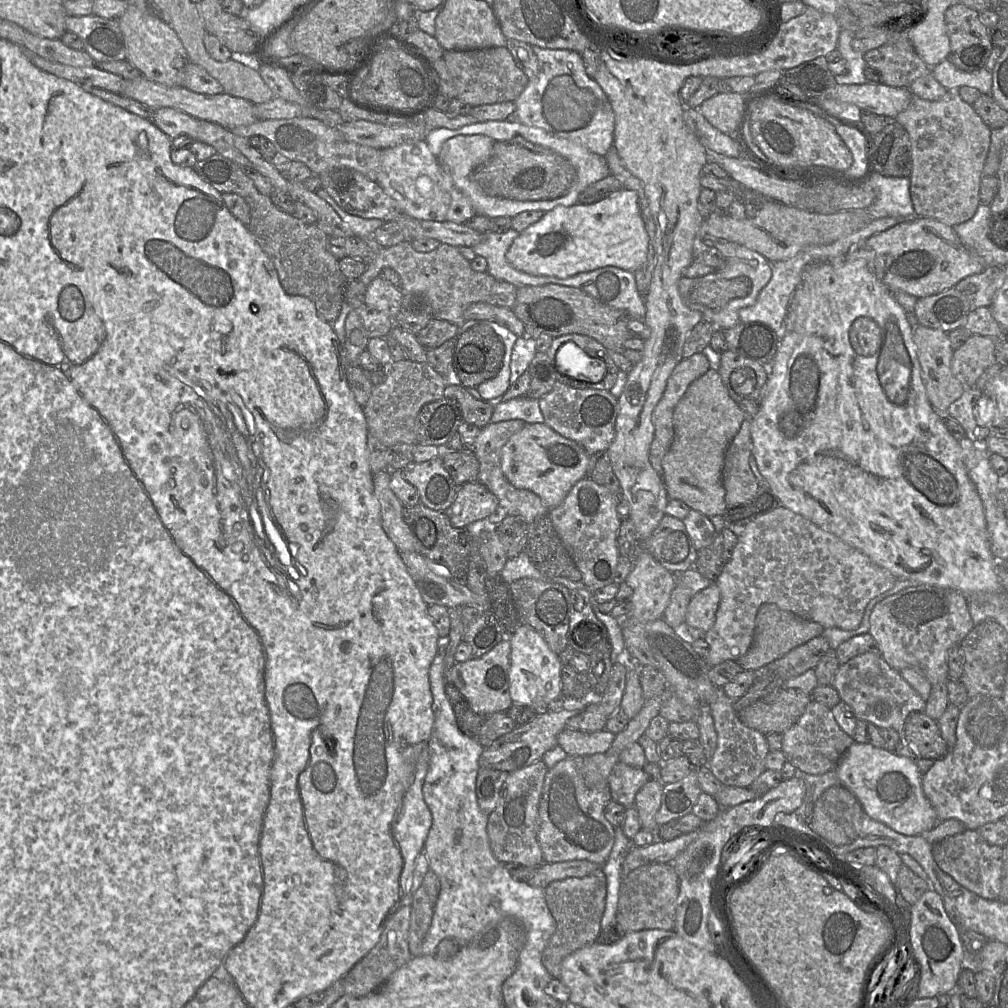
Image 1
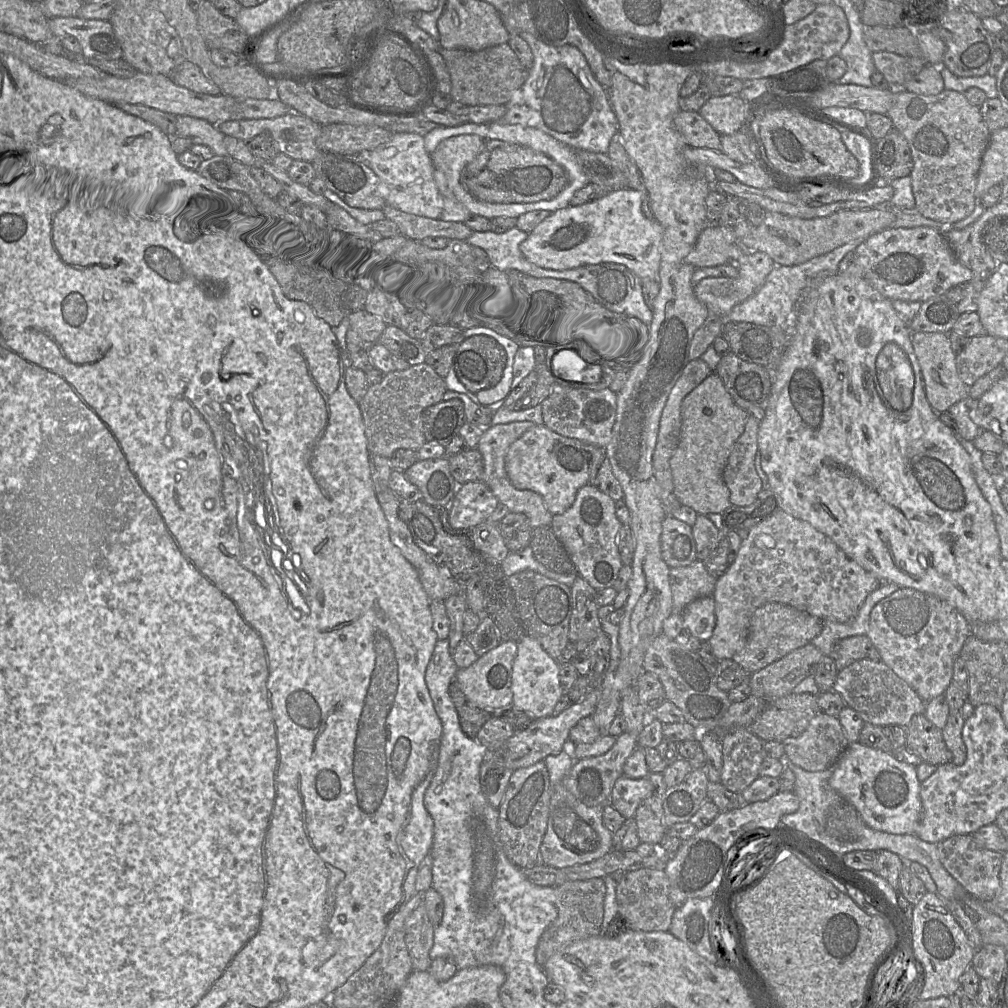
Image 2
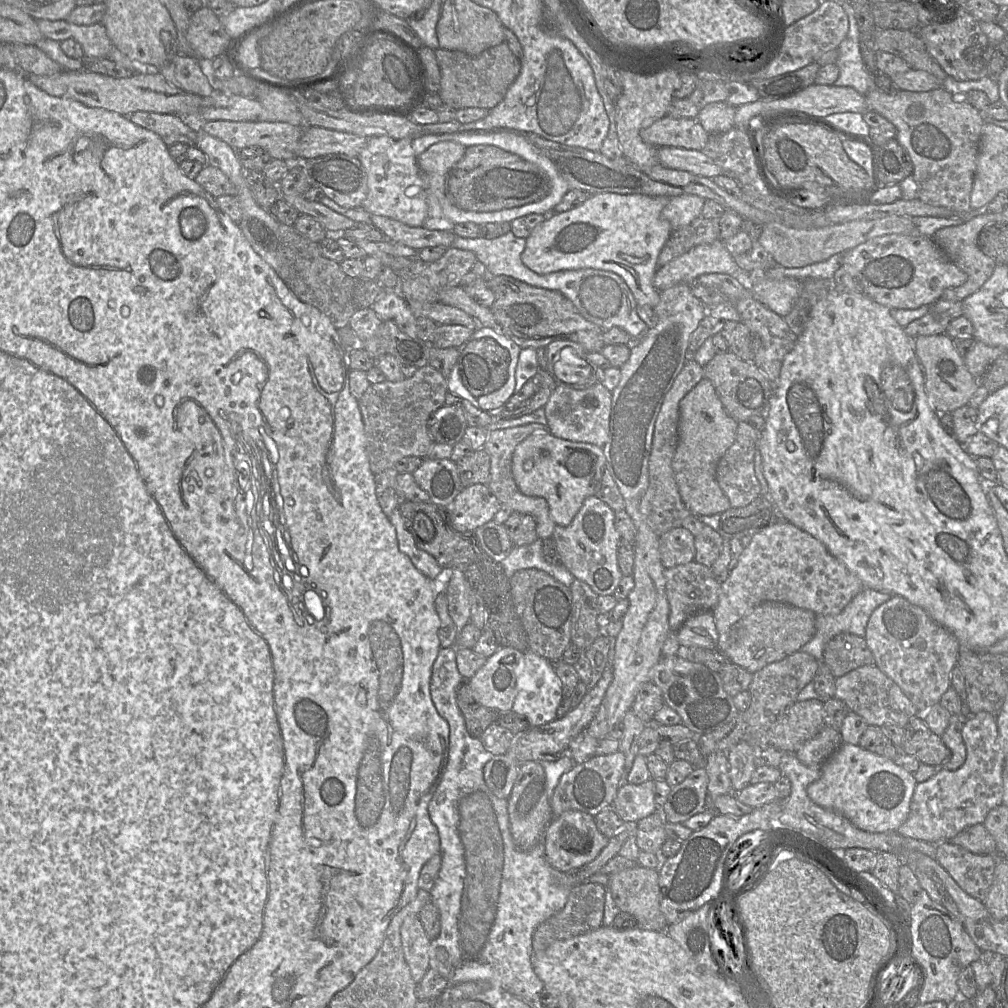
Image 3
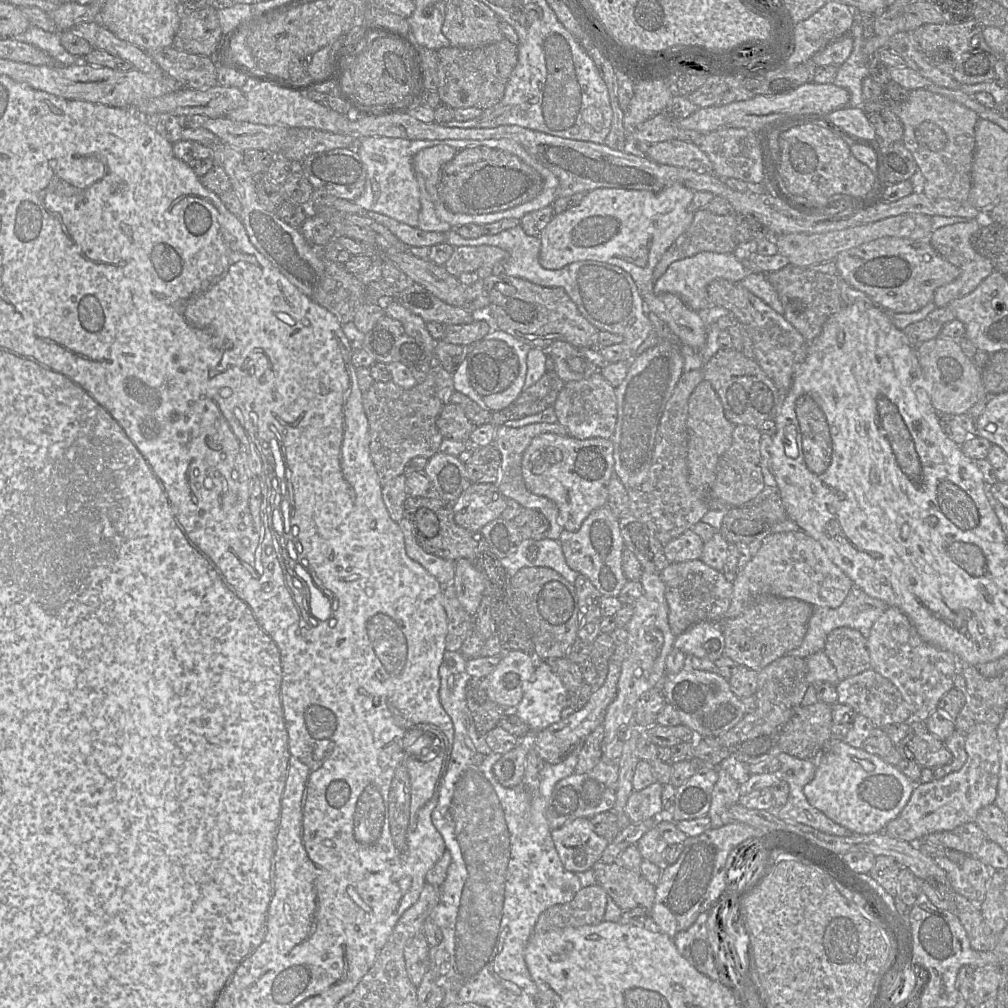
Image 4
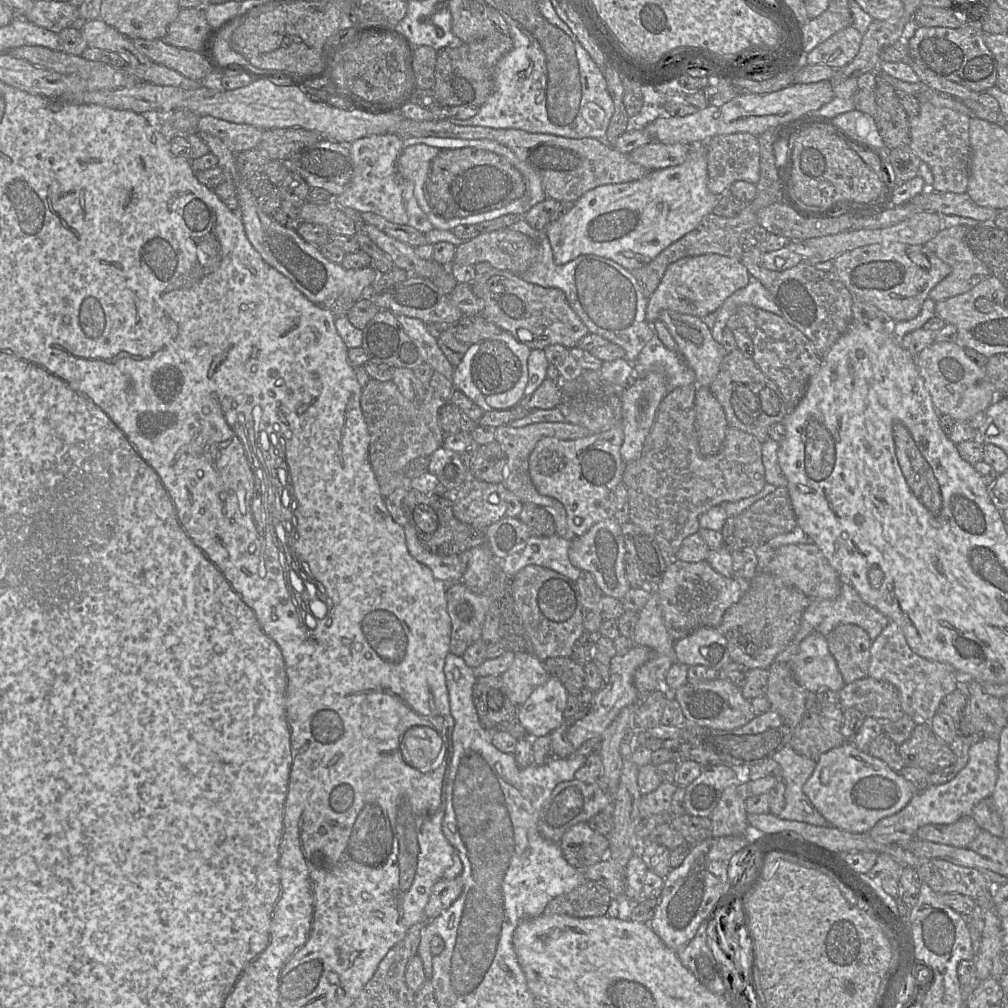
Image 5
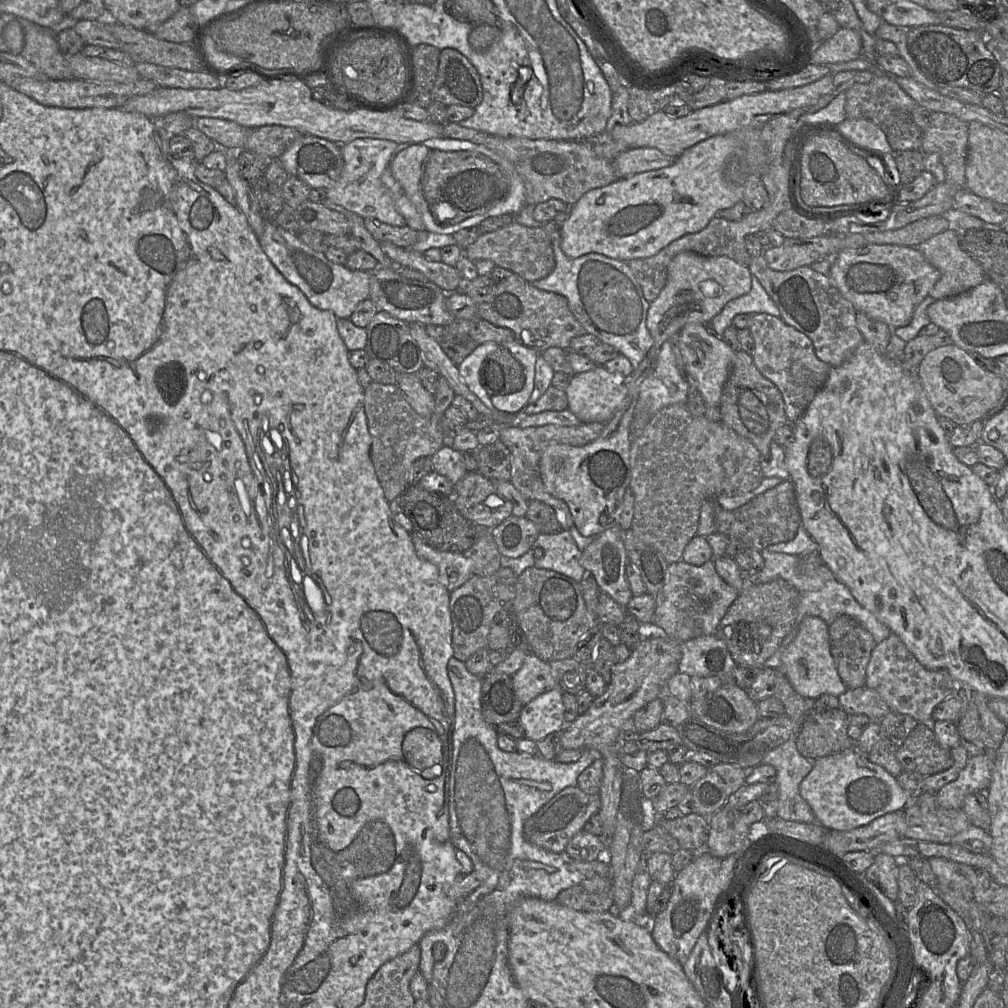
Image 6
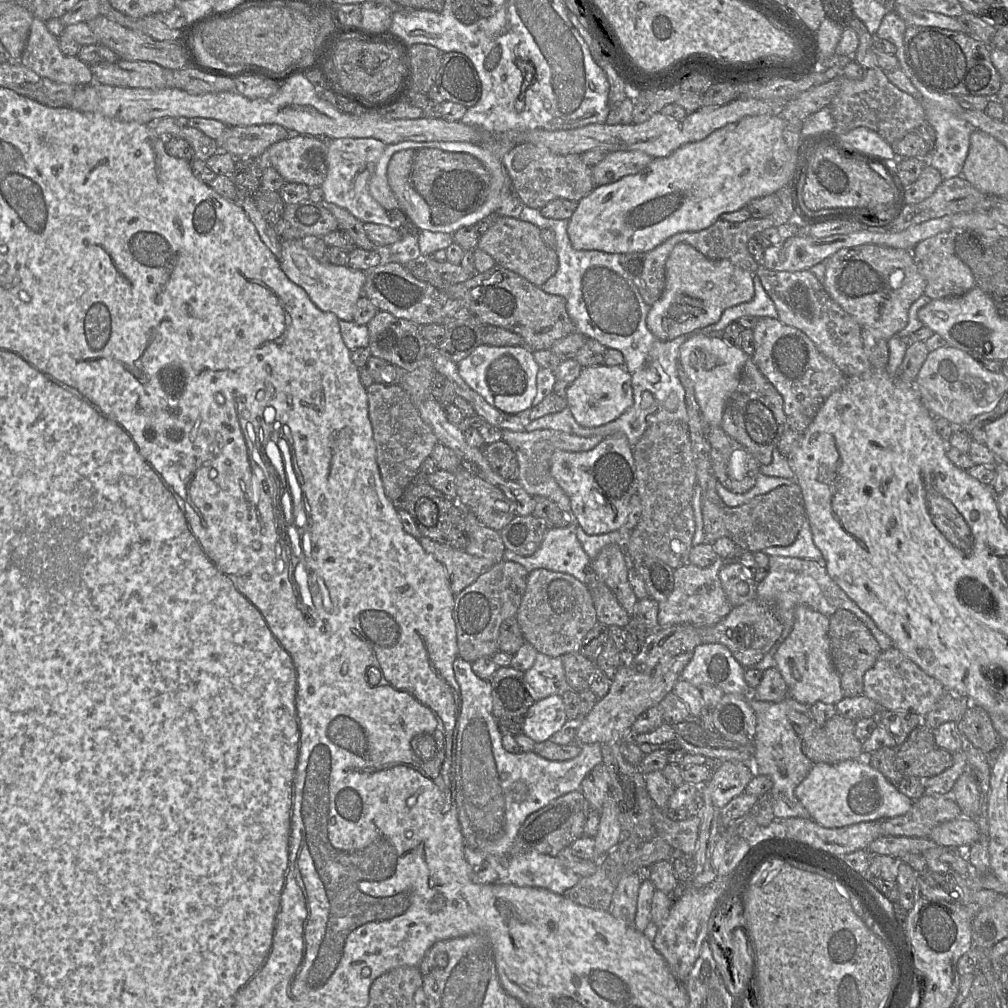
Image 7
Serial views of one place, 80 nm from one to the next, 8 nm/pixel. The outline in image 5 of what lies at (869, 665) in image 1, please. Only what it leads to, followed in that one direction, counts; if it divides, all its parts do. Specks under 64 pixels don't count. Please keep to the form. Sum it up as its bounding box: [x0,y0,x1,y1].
[839,676,905,721]

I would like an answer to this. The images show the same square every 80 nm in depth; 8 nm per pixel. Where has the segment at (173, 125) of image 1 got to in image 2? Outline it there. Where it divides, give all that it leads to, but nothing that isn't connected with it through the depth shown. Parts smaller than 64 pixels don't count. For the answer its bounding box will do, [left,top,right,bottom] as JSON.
[176,116,228,156]

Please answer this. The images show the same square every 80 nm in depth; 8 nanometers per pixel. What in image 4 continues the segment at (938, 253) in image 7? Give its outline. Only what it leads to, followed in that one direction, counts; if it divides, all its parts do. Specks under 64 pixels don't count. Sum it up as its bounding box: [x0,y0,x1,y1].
[929,219,994,307]

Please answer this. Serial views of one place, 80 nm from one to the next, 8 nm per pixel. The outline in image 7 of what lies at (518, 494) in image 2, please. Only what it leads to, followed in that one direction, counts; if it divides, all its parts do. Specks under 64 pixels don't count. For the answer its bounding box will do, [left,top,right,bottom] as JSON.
[502,429,604,523]

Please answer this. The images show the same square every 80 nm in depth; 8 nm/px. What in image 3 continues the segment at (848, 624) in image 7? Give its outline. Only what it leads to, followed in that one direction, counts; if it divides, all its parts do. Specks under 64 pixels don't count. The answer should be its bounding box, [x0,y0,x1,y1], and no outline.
[823,633,874,678]

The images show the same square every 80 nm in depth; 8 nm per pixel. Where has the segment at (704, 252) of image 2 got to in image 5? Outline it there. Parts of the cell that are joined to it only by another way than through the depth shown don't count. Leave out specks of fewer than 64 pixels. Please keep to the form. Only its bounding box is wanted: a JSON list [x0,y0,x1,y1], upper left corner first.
[646,254,750,323]

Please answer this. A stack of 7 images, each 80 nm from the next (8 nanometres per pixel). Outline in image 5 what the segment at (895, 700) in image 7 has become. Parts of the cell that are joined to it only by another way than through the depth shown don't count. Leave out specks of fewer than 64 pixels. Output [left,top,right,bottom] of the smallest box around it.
[868,621,961,723]

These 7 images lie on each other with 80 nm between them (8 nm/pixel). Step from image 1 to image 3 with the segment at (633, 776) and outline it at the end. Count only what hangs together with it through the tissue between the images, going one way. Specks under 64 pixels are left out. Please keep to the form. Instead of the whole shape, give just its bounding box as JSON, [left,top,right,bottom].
[613,779,658,823]

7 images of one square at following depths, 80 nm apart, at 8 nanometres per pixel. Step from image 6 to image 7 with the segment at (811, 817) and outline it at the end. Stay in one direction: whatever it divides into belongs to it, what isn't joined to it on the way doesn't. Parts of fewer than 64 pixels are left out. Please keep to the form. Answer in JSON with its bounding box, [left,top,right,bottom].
[745,689,813,819]

